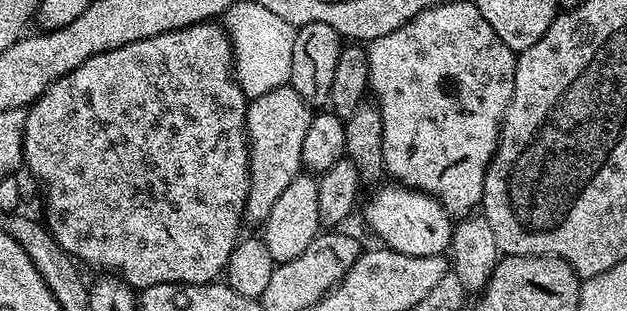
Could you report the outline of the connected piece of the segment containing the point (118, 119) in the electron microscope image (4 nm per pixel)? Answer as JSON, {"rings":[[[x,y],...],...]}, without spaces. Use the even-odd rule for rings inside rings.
{"rings":[[[218,22],[193,24],[175,32],[156,34],[152,38],[144,38],[140,42],[125,44],[116,50],[108,50],[104,54],[96,54],[92,58],[88,58],[88,62],[76,66],[76,70],[72,70],[68,74],[61,76],[56,82],[52,82],[52,86],[48,86],[45,94],[25,109],[26,121],[24,122],[22,159],[25,170],[27,168],[42,183],[42,192],[46,195],[44,223],[50,229],[50,234],[54,237],[54,241],[67,254],[73,256],[75,260],[83,265],[91,264],[94,268],[102,267],[101,271],[103,273],[117,276],[118,279],[123,280],[125,284],[129,284],[135,290],[156,286],[157,284],[209,284],[217,281],[223,275],[229,255],[232,254],[234,245],[239,239],[240,233],[238,231],[241,230],[242,224],[244,225],[244,217],[246,215],[246,199],[248,198],[248,186],[250,185],[250,142],[246,139],[247,103],[248,97],[242,93],[242,87],[238,85],[238,80],[234,77],[234,51],[230,45],[230,37],[226,35],[225,27]]]}

